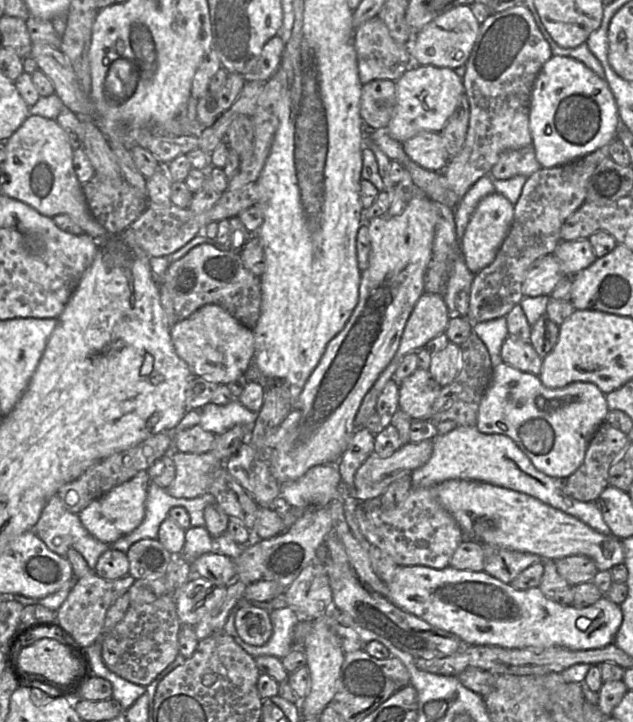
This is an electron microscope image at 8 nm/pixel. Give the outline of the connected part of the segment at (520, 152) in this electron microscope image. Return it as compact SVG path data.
M530 144L520 149L503 151L489 175L497 180L506 180L517 175L528 178L541 168L535 155L535 149Z

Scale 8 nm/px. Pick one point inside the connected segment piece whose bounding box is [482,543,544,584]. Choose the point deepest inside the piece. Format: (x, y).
(504, 564)

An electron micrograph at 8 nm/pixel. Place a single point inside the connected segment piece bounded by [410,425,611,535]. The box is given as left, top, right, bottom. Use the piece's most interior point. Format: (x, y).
(463, 453)

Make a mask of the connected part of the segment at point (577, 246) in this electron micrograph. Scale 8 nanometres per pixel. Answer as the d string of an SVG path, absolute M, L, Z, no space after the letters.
M588 238L561 241L553 253L561 263L566 277L573 277L597 259Z

